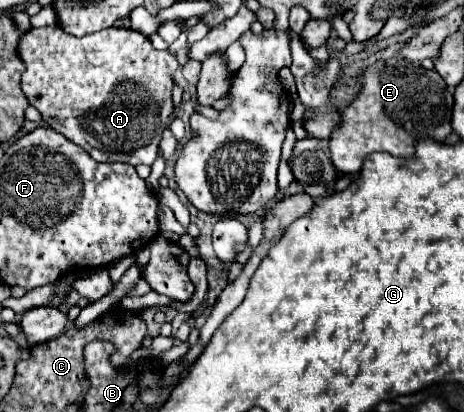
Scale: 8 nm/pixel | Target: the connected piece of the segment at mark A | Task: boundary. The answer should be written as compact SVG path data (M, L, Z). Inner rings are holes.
M57 25L29 29L19 43L19 55L27 65L23 73L23 91L51 129L83 147L95 161L143 163L149 167L155 163L161 133L173 115L173 75L179 69L175 55L155 49L143 33L133 29L111 27L93 35L73 37Z

